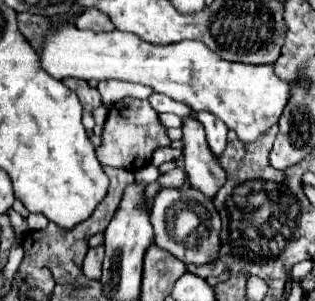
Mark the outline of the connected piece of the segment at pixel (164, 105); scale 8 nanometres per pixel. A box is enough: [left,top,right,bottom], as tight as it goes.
[149,92,193,116]

